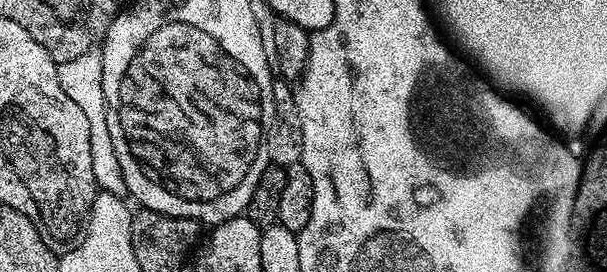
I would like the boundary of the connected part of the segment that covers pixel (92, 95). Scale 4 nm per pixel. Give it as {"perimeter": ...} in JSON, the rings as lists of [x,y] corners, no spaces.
{"perimeter":[[[99,50],[84,52],[77,59],[59,62],[58,83],[62,83],[62,91],[82,107],[86,119],[90,123],[90,163],[94,167],[94,179],[97,190],[113,193],[115,197],[124,197],[128,192],[122,179],[122,167],[118,167],[118,155],[114,152],[114,141],[110,139],[110,120],[106,95],[102,91],[102,57]]]}

